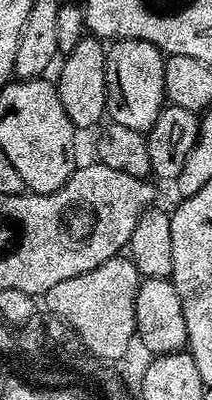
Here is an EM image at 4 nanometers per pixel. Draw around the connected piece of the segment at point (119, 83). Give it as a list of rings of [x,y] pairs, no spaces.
[[[121,38],[111,43],[108,50],[108,109],[107,117],[118,124],[126,124],[126,128],[134,128],[146,132],[158,120],[161,110],[166,105],[164,97],[164,60],[165,53],[154,44],[146,40],[134,40],[133,38]]]

